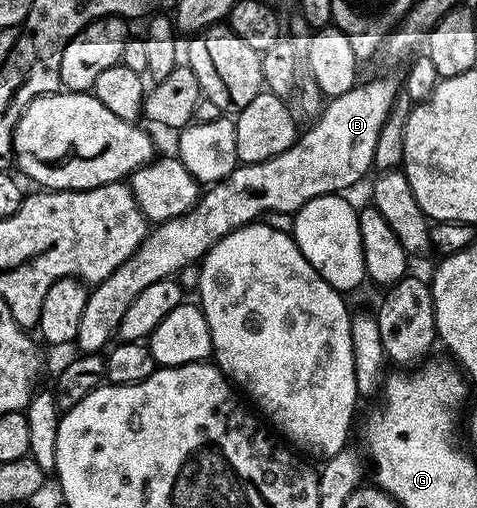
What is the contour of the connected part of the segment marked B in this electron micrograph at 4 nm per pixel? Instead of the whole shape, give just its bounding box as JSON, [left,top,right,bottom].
[77,75,399,352]

